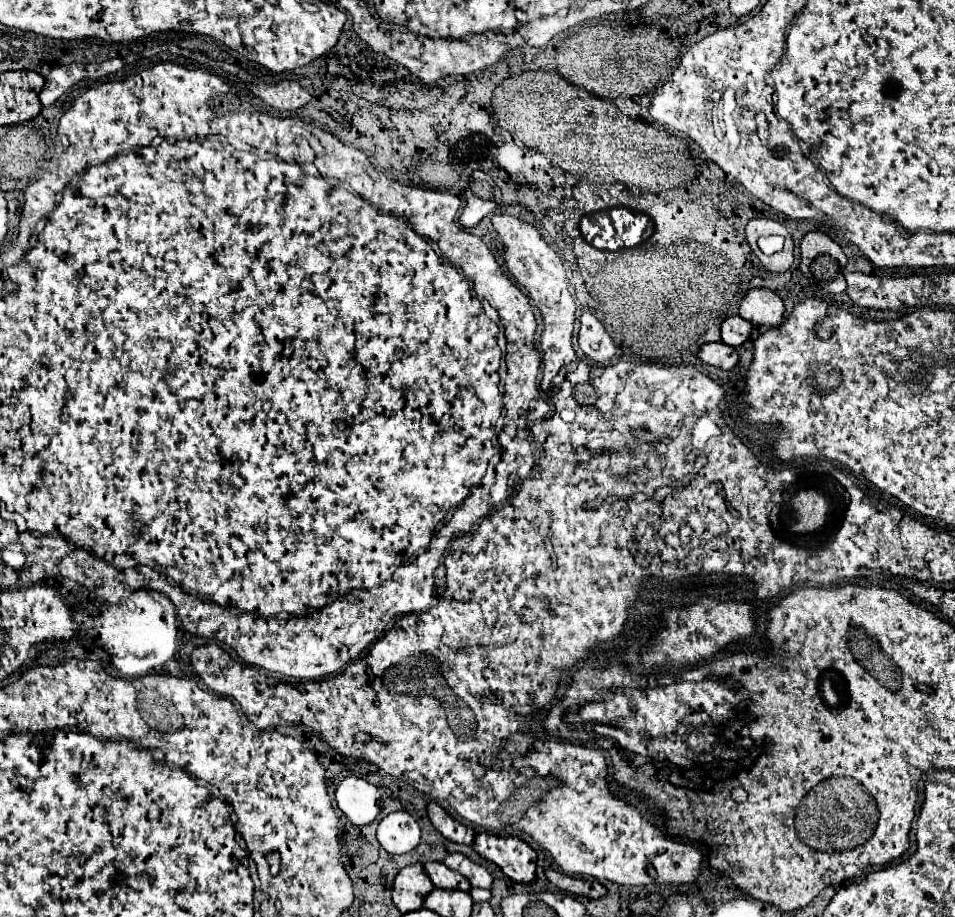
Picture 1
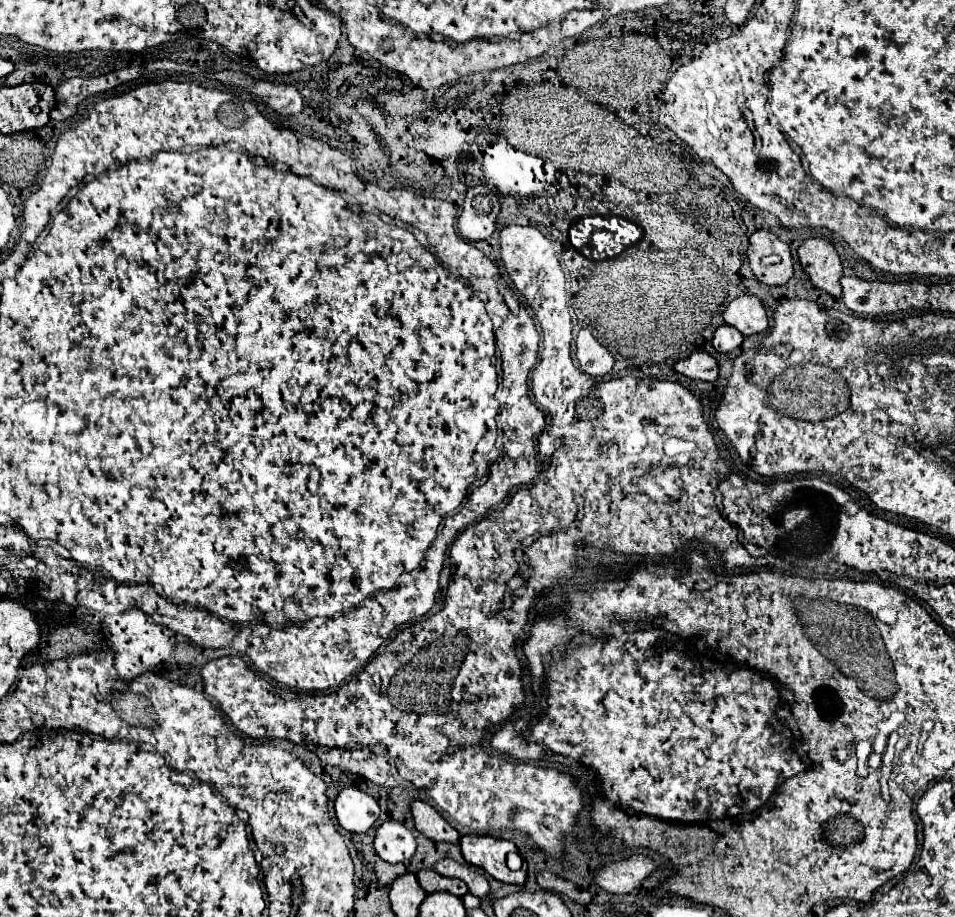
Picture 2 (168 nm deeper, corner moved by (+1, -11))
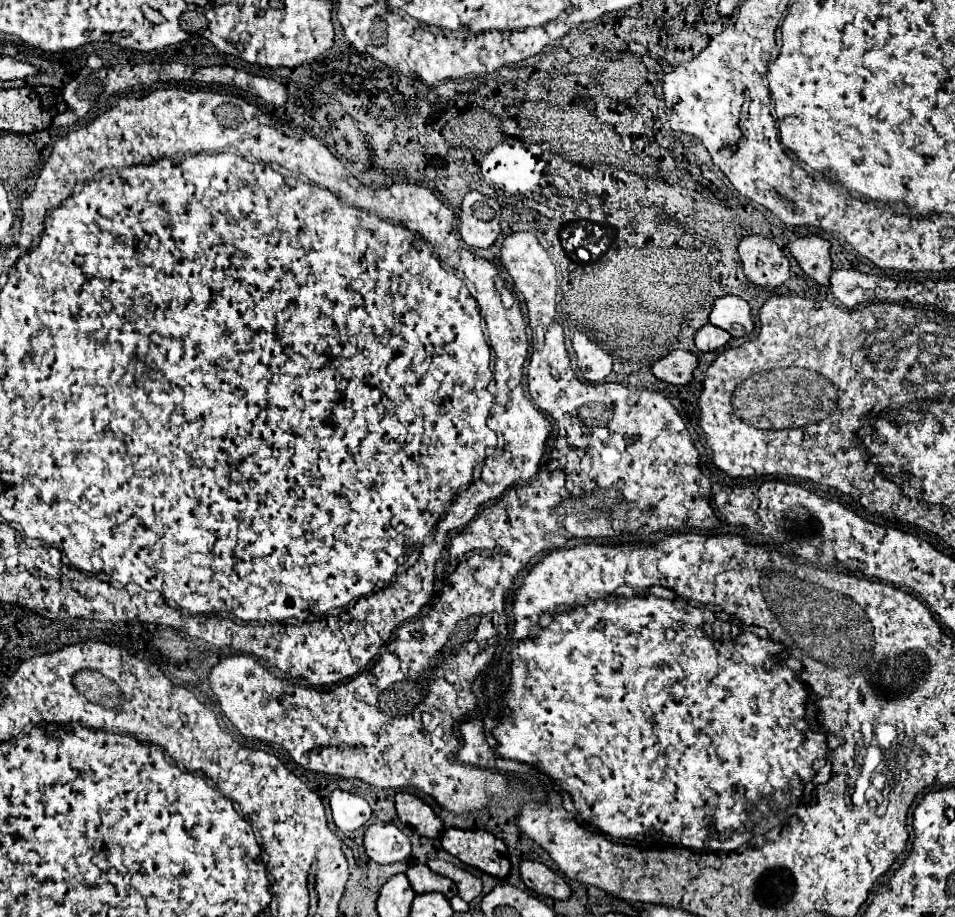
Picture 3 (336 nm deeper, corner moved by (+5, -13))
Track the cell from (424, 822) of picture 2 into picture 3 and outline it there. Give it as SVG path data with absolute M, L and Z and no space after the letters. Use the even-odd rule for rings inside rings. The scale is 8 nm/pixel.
M399 792L395 796L395 806L397 806L397 814L399 814L401 822L405 826L411 826L413 830L417 830L421 836L433 840L443 834L443 830L445 830L443 822L431 810L431 806L427 802L423 802L419 796Z

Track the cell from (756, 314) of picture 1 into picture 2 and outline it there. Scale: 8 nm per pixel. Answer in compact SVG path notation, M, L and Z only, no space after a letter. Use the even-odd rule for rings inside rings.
M737 296L727 304L723 310L723 320L731 326L735 326L743 336L767 332L769 320L767 312L757 296Z

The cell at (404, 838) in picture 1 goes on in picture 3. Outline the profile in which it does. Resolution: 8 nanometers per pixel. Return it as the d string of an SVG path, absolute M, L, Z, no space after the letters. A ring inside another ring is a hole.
M377 822L367 826L363 844L367 856L377 864L393 864L409 858L411 854L409 838L395 824Z

